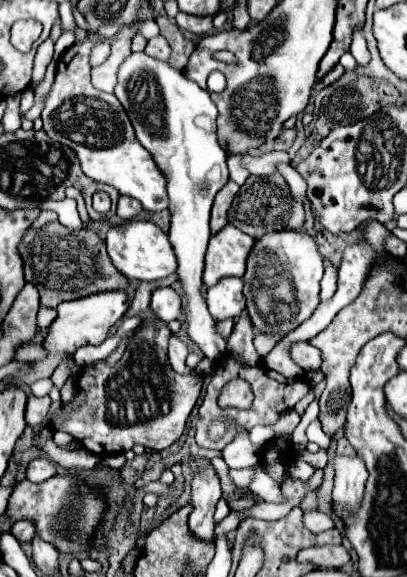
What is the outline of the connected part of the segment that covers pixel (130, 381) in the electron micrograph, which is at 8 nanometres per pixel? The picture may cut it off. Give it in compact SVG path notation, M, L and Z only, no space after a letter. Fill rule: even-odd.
M171 274L157 284L139 282L127 314L143 316L143 330L131 338L123 358L113 368L103 362L95 362L85 366L79 376L79 388L87 392L87 402L61 424L61 430L79 440L85 450L101 458L127 452L133 444L149 446L155 452L169 448L183 434L185 422L201 394L201 376L177 376L173 368L169 368L167 344L171 332L149 310L149 296L153 288L171 286L175 280L177 276Z

